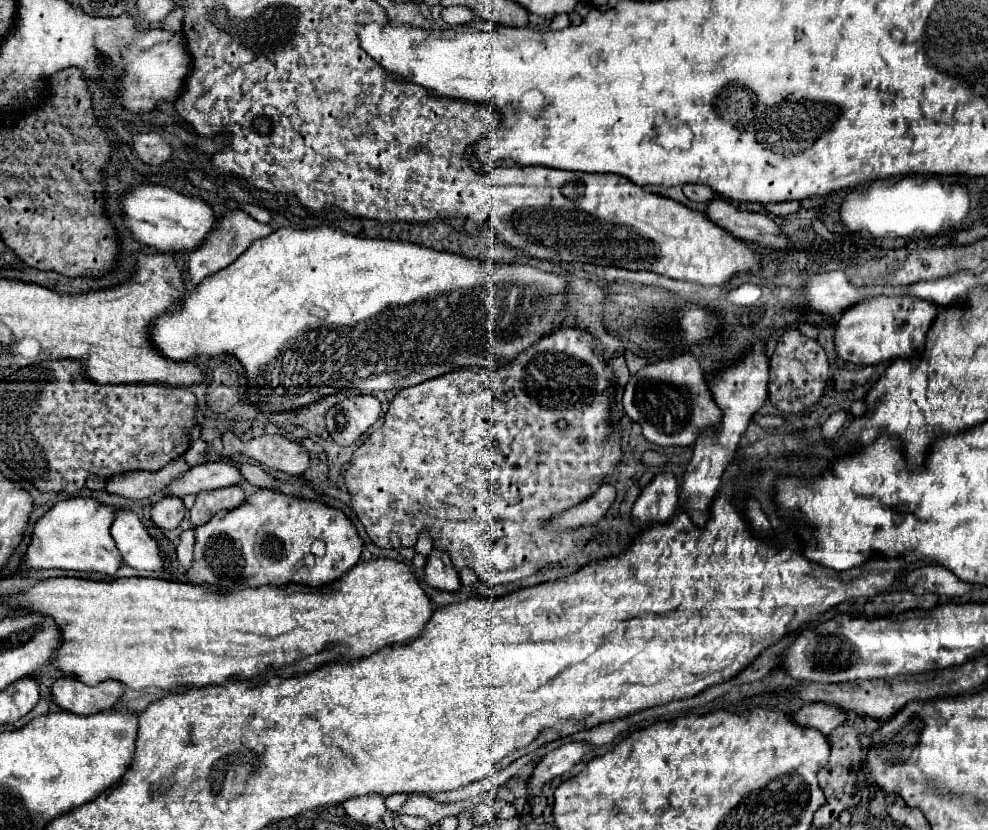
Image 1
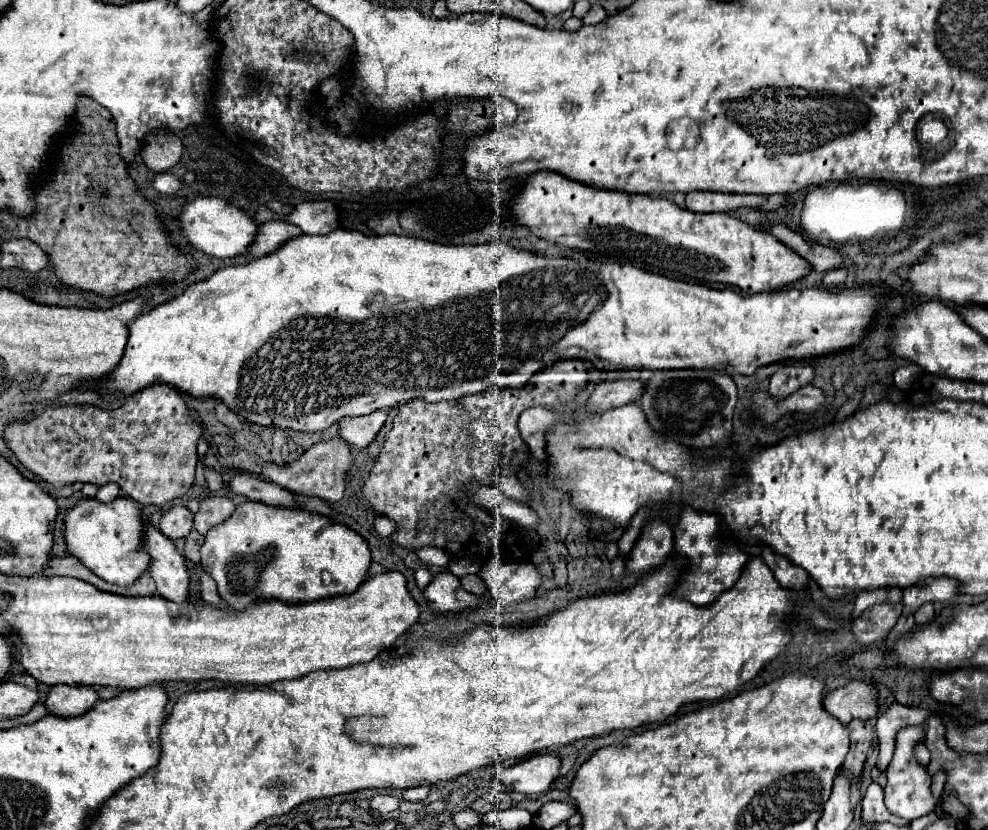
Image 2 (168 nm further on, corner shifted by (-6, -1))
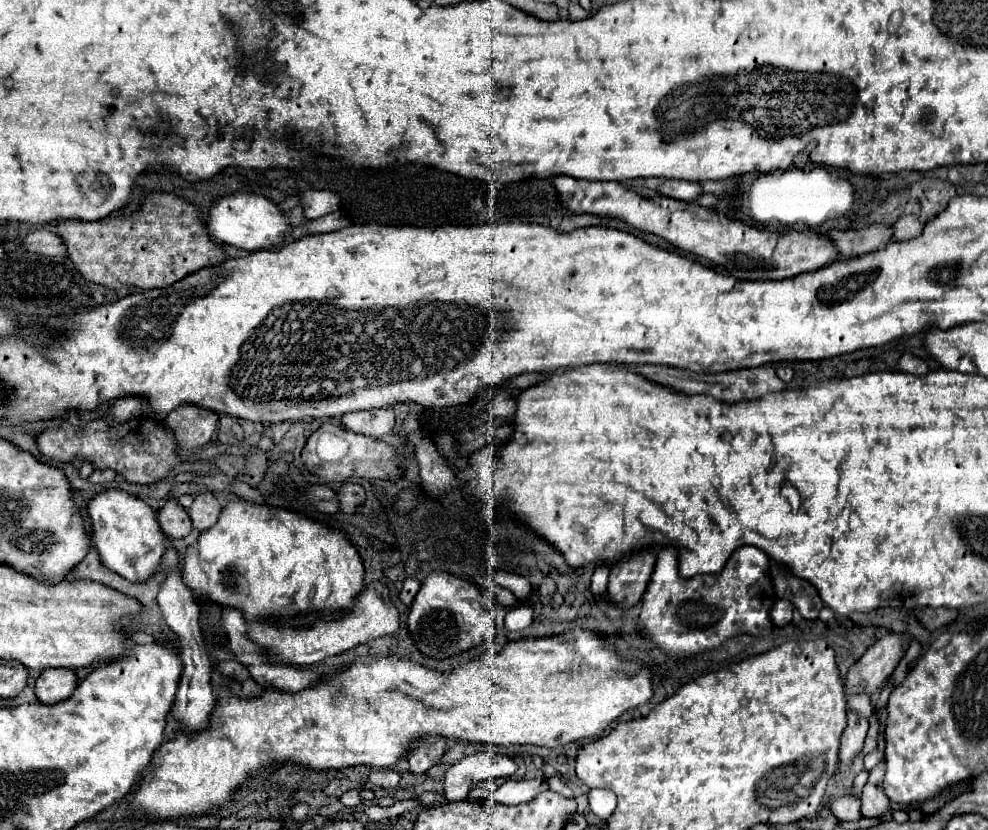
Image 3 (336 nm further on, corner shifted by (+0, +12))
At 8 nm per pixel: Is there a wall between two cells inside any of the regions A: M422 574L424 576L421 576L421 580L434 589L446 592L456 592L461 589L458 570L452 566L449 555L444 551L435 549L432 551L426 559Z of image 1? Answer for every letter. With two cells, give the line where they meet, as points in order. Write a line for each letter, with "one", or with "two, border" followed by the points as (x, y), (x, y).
A: one

